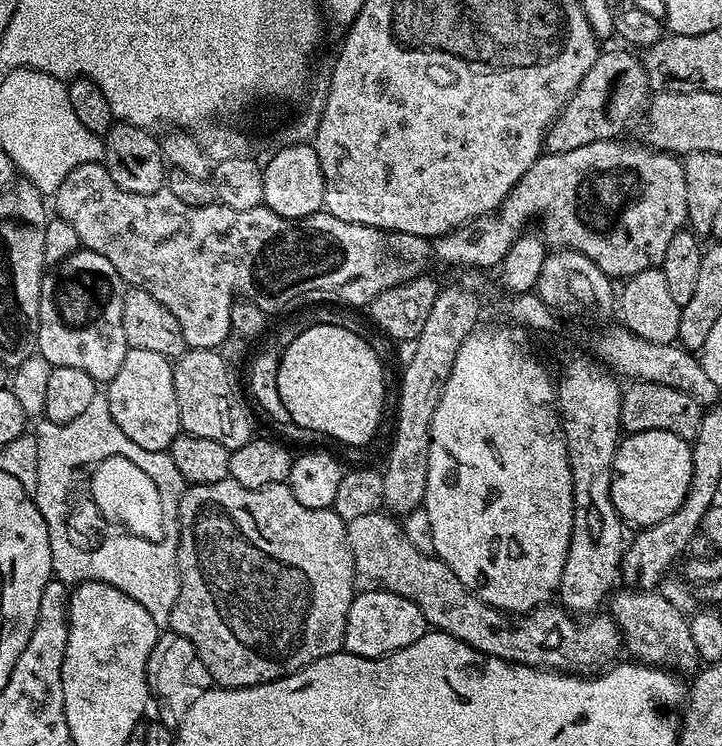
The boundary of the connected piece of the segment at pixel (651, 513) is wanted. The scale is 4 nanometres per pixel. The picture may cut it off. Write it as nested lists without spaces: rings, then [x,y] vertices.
[[[646,430],[625,435],[616,446],[616,457],[612,467],[612,501],[614,510],[625,525],[636,524],[637,529],[647,528],[650,524],[662,522],[682,506],[690,490],[692,478],[692,446],[678,434],[666,430]]]

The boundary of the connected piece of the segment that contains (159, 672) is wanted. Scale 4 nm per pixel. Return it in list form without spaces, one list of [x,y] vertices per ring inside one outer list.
[[[171,630],[161,633],[154,644],[150,658],[147,659],[147,680],[153,705],[157,706],[160,716],[159,723],[171,729],[176,729],[186,711],[213,685],[212,676],[206,670],[194,650],[194,646],[184,636]]]

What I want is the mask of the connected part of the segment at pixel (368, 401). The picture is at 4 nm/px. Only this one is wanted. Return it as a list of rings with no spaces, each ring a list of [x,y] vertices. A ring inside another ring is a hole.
[[[309,324],[303,330],[297,331],[294,342],[286,346],[286,350],[280,359],[278,366],[278,394],[282,398],[282,406],[288,411],[288,420],[296,423],[300,428],[309,428],[312,432],[321,432],[324,436],[329,436],[332,440],[337,440],[340,444],[368,444],[372,440],[372,435],[380,428],[380,415],[384,412],[384,368],[385,365],[374,354],[372,347],[368,345],[358,334],[346,330],[342,326],[333,324]]]

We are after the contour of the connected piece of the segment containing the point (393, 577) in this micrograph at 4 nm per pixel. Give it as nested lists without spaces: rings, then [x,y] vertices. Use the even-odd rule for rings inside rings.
[[[381,510],[347,521],[348,545],[354,562],[357,589],[365,592],[389,592],[398,594],[402,598],[410,598],[410,602],[418,605],[426,622],[435,631],[450,634],[466,642],[471,648],[477,648],[485,656],[509,660],[511,664],[525,664],[531,668],[546,668],[577,676],[592,676],[603,673],[609,665],[621,659],[624,638],[620,635],[620,628],[611,615],[592,614],[581,619],[584,621],[579,624],[576,621],[579,619],[567,608],[549,602],[533,608],[531,612],[517,615],[513,619],[509,613],[482,602],[482,598],[478,598],[476,593],[470,591],[460,581],[458,574],[454,574],[454,570],[450,570],[450,566],[446,566],[446,562],[442,562],[439,556],[417,550],[411,544],[410,538],[406,538],[403,527],[397,521],[395,524],[391,519],[395,520],[387,511]]]

